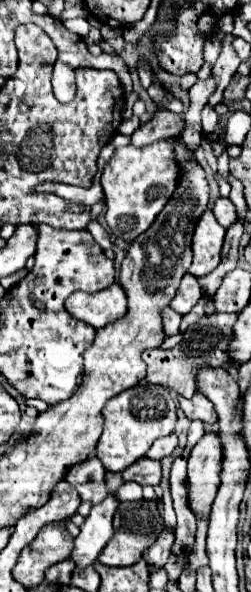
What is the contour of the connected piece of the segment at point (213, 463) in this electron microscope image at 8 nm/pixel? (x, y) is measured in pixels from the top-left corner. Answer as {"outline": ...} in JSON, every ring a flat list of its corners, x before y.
{"outline":[[206,433,188,457,188,501,196,515,206,517,216,497,222,471,222,443,218,433]]}

